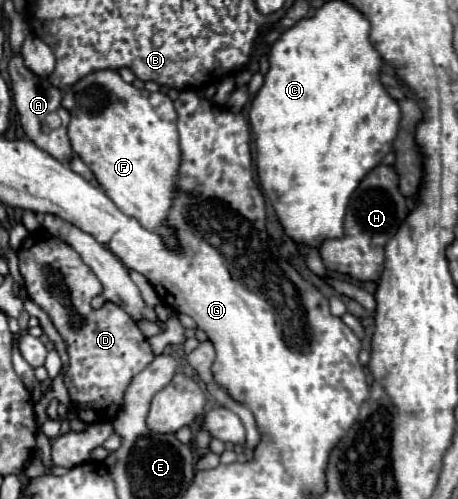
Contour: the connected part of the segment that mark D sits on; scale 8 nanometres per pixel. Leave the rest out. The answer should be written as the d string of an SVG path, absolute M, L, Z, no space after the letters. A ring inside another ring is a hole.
M42 231L32 233L20 247L18 259L28 297L48 313L66 343L70 367L64 383L76 415L86 425L114 421L124 405L124 391L130 379L154 359L150 343L122 307L114 303L104 303L98 311L90 307L90 299L102 293L102 283L62 239Z

